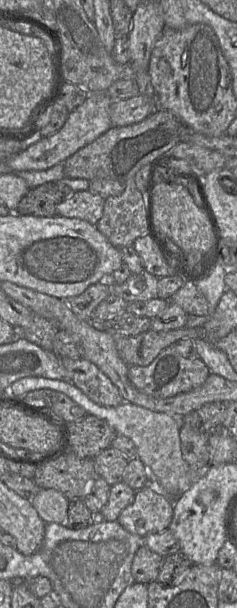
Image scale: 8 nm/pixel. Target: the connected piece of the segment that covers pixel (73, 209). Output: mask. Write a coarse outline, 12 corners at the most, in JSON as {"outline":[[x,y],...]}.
{"outline":[[89,189],[74,192],[56,208],[57,216],[96,225],[104,199]]}

